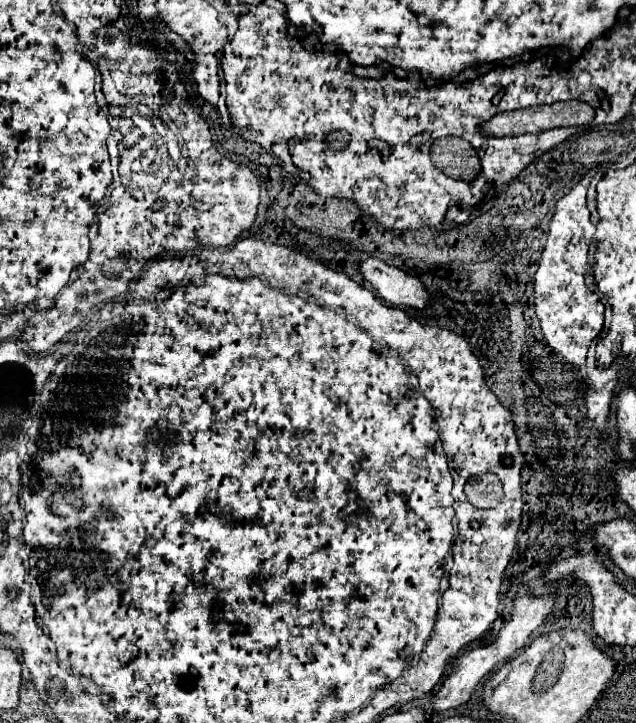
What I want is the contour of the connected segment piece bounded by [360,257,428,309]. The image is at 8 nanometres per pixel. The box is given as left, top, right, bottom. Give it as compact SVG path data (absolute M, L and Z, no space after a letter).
M368 257L360 263L360 273L366 281L372 283L372 287L378 291L378 295L392 303L392 305L404 305L414 309L424 309L428 301L428 293L424 291L422 283L398 267L390 267L380 259Z

